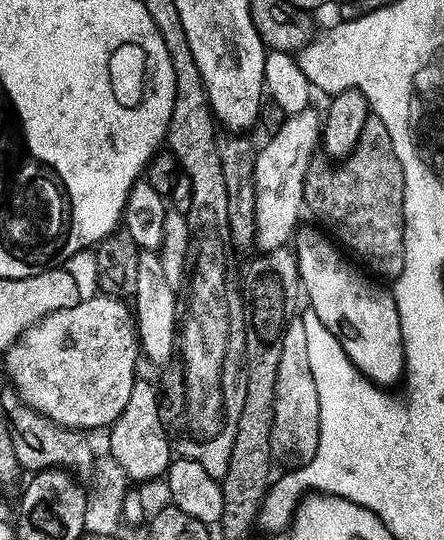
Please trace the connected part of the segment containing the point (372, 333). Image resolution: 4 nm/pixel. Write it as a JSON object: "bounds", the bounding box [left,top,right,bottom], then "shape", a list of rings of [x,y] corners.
{"bounds":[293,231,405,384],"shape":[[[322,231],[302,232],[294,237],[293,251],[297,258],[299,282],[305,293],[305,300],[307,296],[308,302],[311,303],[308,304],[310,311],[315,312],[317,318],[321,318],[323,325],[331,331],[331,335],[338,338],[345,354],[363,376],[367,376],[373,382],[379,383],[380,380],[383,384],[395,384],[398,380],[400,383],[405,376],[405,357],[398,299],[390,291],[387,293],[381,285],[374,284],[379,282],[372,279],[370,275],[362,276],[349,261],[343,260],[344,253]]]}

